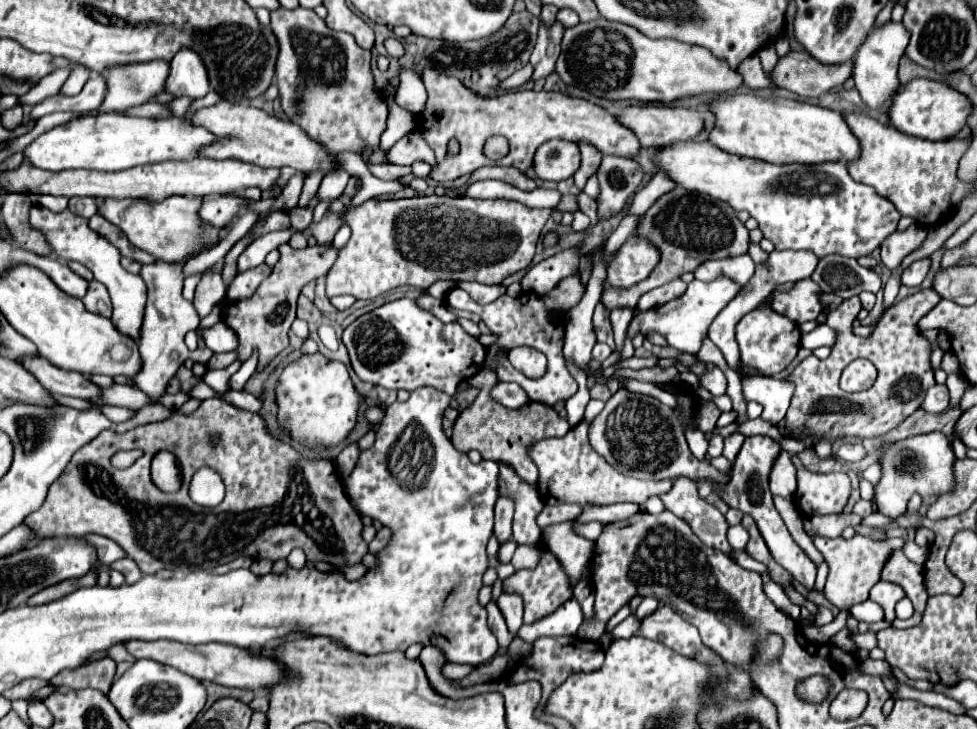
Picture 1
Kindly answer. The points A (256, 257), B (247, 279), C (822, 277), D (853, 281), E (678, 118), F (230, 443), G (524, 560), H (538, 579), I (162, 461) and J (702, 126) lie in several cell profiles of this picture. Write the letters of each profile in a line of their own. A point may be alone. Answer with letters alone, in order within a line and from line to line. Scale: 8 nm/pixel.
A
B
C D
E J
F
G
H
I

